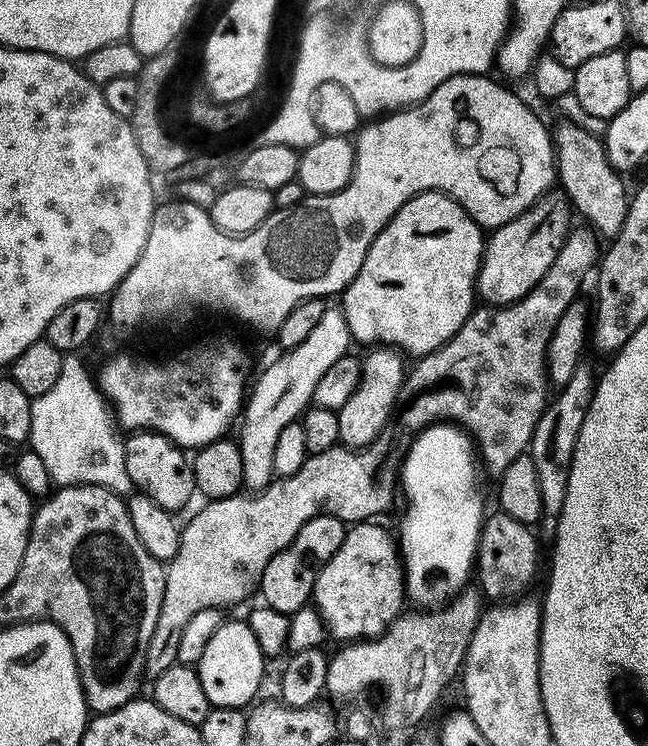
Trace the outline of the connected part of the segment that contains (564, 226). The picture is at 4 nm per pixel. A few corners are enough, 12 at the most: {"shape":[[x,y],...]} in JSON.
{"shape":[[552,190],[487,237],[479,299],[513,304],[542,282],[570,231]]}

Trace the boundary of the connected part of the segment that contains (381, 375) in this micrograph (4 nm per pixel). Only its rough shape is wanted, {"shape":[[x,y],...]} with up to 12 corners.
{"shape":[[376,346],[338,411],[339,443],[366,448],[389,427],[405,357]]}

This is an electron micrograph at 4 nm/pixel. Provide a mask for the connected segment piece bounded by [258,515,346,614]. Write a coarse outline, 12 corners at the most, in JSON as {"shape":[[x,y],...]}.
{"shape":[[310,518],[262,570],[269,608],[312,599],[322,566],[342,546],[344,521]]}

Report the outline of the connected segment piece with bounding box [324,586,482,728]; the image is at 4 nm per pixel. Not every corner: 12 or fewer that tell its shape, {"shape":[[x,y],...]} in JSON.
{"shape":[[475,587],[343,645],[325,693],[384,688],[390,728],[420,723],[461,671]]}

